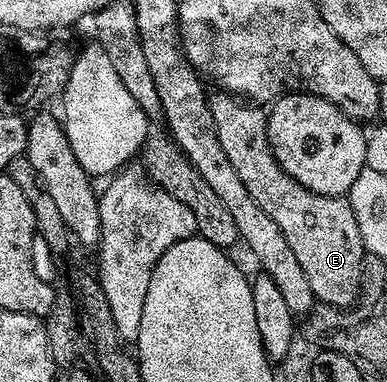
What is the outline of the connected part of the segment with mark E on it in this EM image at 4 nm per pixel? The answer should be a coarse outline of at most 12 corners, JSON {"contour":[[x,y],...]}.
{"contour":[[209,96],[245,190],[277,222],[316,301],[350,309],[365,238],[350,199],[277,162],[267,112]]}

